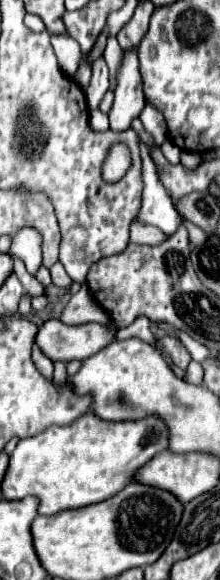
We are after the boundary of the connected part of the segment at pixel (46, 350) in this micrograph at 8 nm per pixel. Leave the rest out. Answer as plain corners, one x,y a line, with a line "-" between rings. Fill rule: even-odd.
59,319
45,321
35,337
37,347
51,361
73,361
83,357
91,357
103,345
113,341
115,331
107,325
85,323
85,325
65,325

